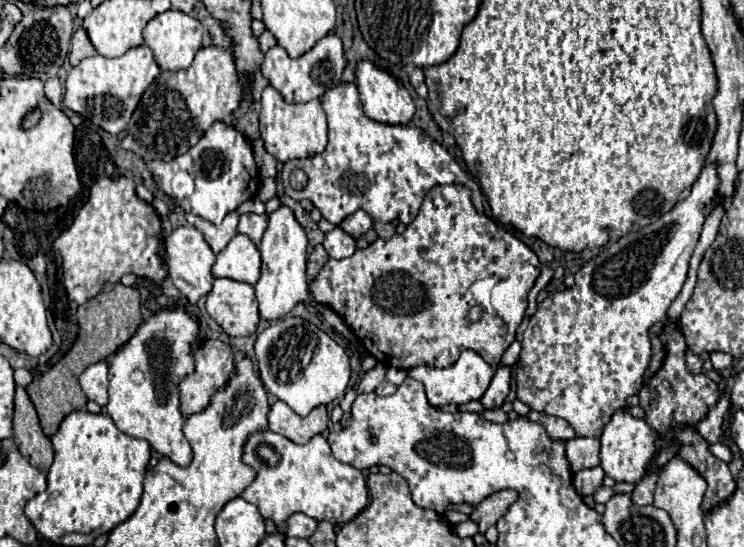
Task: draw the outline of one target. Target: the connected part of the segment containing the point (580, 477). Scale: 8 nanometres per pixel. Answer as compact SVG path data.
M597 466L595 470L589 468L589 470L577 472L573 476L573 484L575 484L575 488L577 488L577 492L581 496L589 496L589 494L593 494L603 484L603 478L605 478L605 472L603 472L601 466Z

